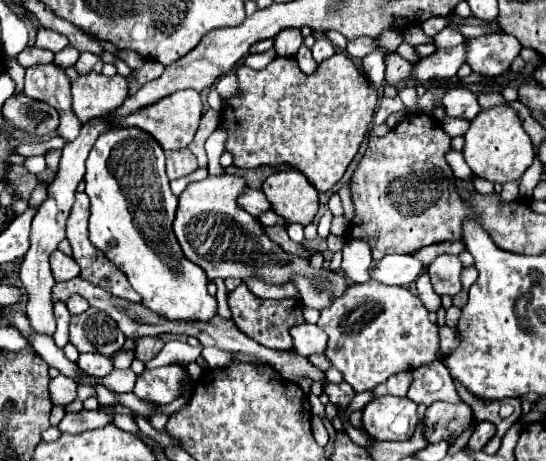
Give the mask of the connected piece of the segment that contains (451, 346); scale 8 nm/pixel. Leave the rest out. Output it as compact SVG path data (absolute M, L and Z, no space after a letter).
M439 325L439 337L441 337L441 353L443 355L449 355L459 345L457 329L451 329L447 325Z

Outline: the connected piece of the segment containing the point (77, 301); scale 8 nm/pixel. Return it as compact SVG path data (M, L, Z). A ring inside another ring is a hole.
M71 295L71 299L67 299L67 309L69 309L69 313L71 315L75 315L75 313L81 313L81 311L87 311L89 309L89 303L87 303L87 299L83 299L81 295Z

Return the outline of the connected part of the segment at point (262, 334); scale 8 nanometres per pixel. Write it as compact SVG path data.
M241 283L235 291L229 293L229 309L233 313L235 325L253 341L271 347L271 349L293 349L291 327L303 325L303 303L299 299L259 299L249 291L245 283Z

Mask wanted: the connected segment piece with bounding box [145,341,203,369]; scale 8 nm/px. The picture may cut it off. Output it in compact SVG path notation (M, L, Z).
M169 341L165 343L163 351L151 359L145 367L147 369L155 369L155 367L161 367L161 365L171 365L171 363L177 363L177 365L183 365L187 367L189 363L195 363L203 349L202 345L199 347L189 347L187 343L181 343L181 341Z

